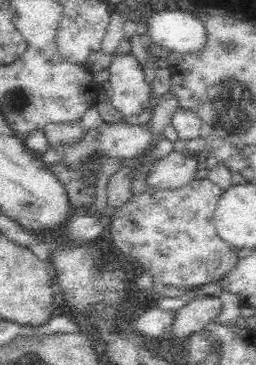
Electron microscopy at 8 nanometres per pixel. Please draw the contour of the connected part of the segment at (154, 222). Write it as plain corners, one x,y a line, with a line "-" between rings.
194,179
192,183
176,189
146,185
146,191
126,199
120,207
114,207
114,223
108,229
110,243
116,245
118,253
136,259
160,287
168,285
168,287
192,291
206,283
216,283
224,275
228,275
238,263
238,253
234,253
228,241
220,239
218,229
214,225
214,213
216,213
220,195
222,195
222,189
210,179

